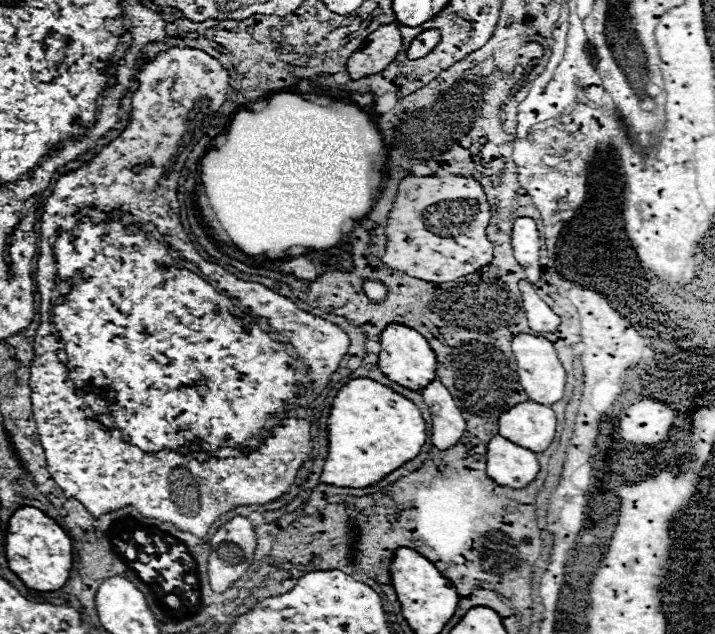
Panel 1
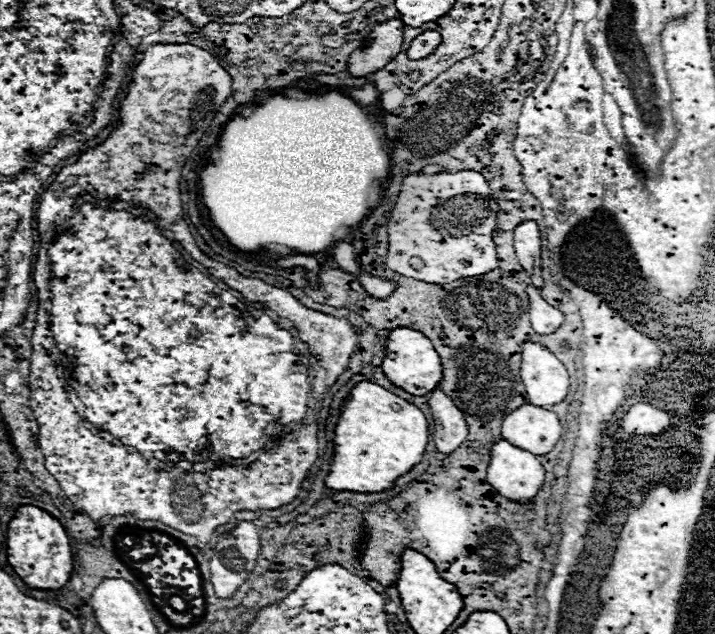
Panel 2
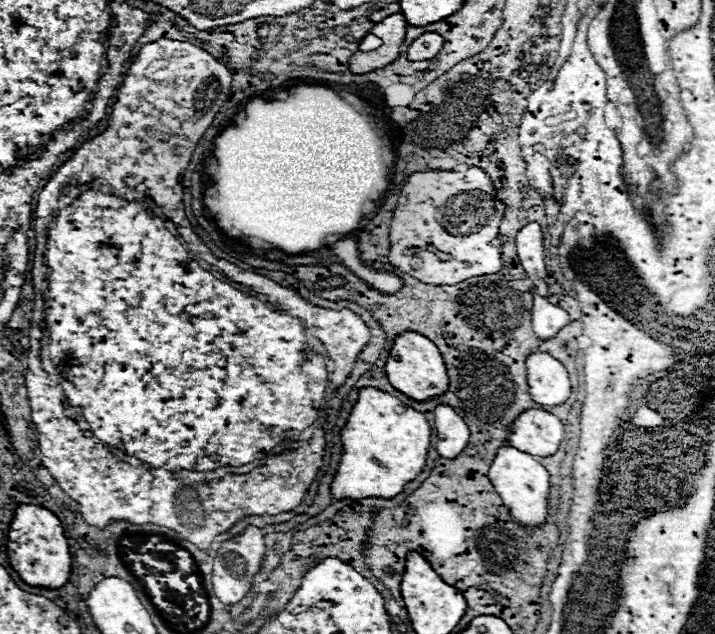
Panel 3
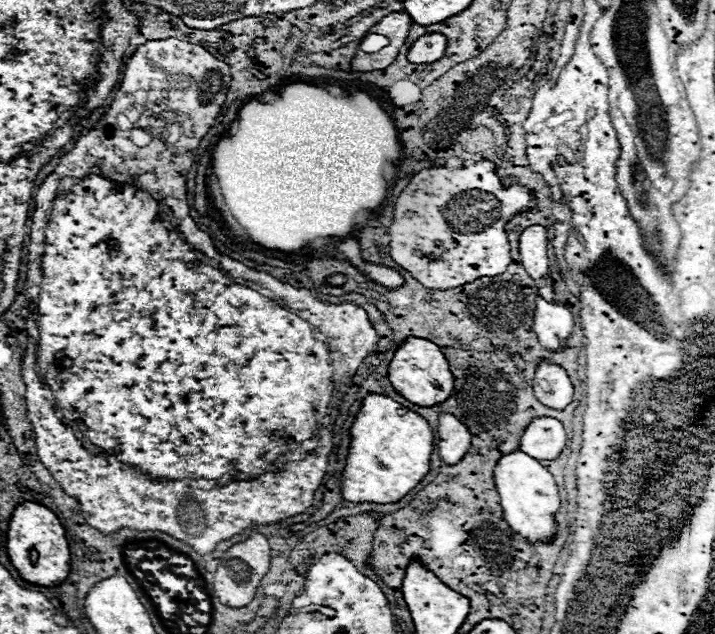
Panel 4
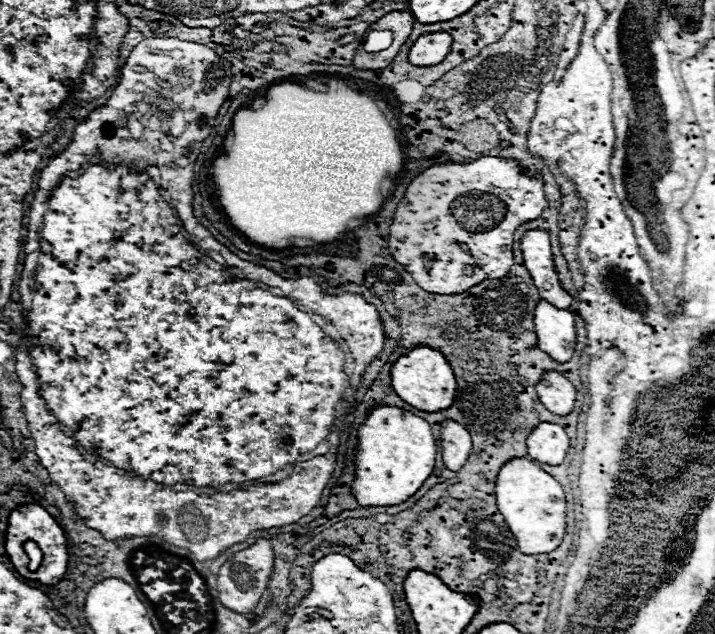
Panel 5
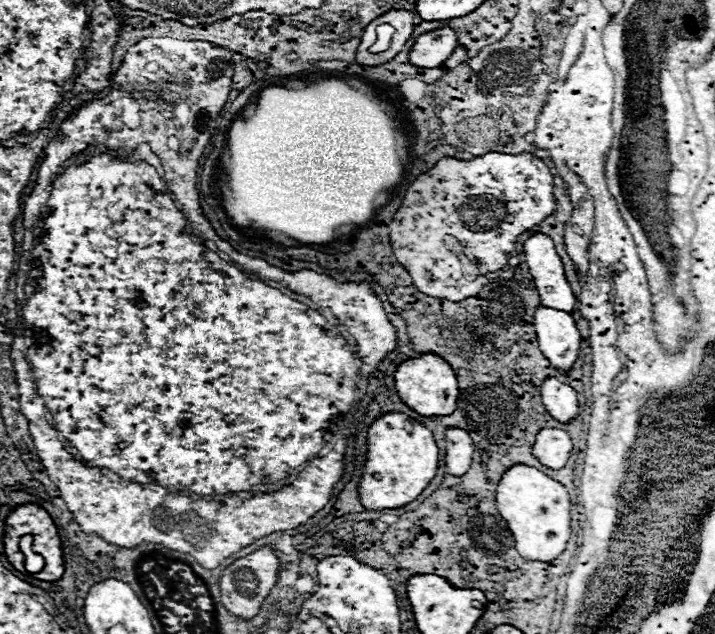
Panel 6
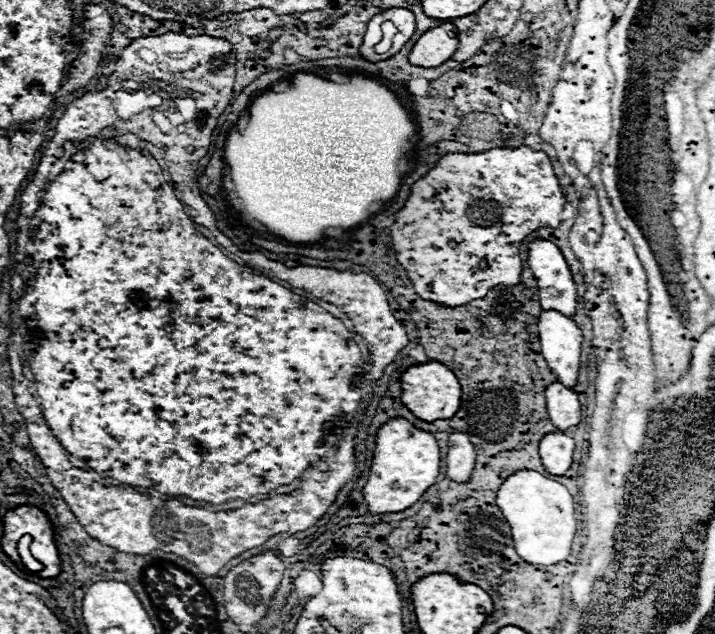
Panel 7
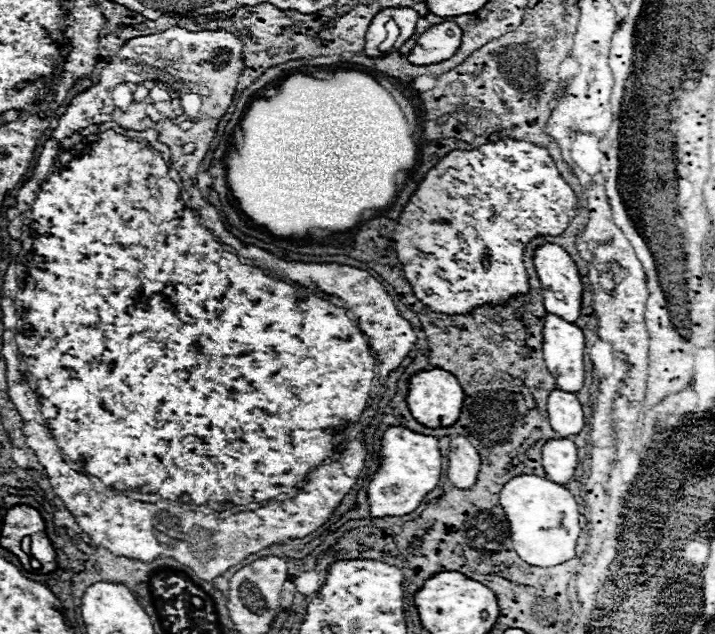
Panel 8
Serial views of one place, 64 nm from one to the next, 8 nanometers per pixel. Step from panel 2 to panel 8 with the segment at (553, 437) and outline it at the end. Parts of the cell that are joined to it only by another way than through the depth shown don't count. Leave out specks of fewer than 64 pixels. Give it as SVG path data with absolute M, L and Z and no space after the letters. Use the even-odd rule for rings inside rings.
M550 438L542 446L542 466L552 482L566 484L578 464L576 444L570 438Z

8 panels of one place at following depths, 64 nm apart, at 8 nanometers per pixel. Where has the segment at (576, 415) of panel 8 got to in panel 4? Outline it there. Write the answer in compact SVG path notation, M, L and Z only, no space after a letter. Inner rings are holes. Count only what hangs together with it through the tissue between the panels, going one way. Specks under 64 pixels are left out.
M544 358L536 366L532 390L538 402L542 402L548 408L556 408L556 410L566 408L574 396L574 386L566 370Z

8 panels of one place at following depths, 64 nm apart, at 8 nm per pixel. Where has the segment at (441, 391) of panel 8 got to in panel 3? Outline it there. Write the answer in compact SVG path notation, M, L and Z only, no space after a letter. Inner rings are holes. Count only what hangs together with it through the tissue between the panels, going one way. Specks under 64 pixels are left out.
M416 332L396 334L390 354L386 358L384 370L386 370L390 384L414 400L428 400L428 398L440 396L448 390L448 374L446 374L446 366L444 366L440 350L436 348L436 344L432 340L428 340Z

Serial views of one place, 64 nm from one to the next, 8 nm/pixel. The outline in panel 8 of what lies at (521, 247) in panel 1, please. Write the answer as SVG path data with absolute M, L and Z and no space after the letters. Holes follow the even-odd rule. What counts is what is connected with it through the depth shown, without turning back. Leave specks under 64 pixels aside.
M542 244L534 250L534 270L540 278L544 288L544 308L556 316L562 316L568 322L576 322L580 316L580 302L582 302L582 282L578 276L578 268L572 258L566 254L564 248L558 244Z

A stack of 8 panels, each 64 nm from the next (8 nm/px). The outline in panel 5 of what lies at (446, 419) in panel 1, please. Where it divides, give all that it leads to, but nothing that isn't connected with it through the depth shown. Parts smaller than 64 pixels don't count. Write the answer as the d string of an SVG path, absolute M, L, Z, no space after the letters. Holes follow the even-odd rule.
M444 420L440 448L442 448L444 466L448 470L460 470L472 450L472 440L468 430L454 420Z

